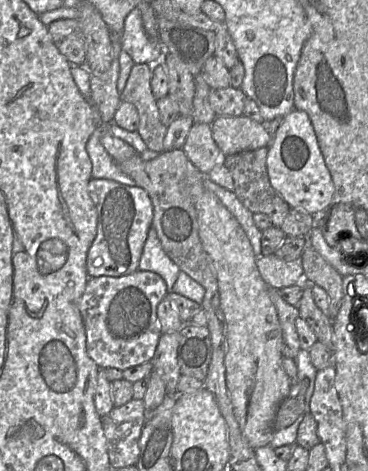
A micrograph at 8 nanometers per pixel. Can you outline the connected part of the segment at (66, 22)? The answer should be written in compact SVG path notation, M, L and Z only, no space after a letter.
M59 19L47 26L53 43L72 65L85 66L86 47L77 19Z

